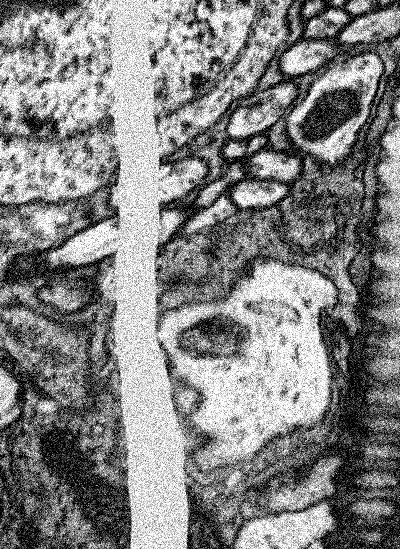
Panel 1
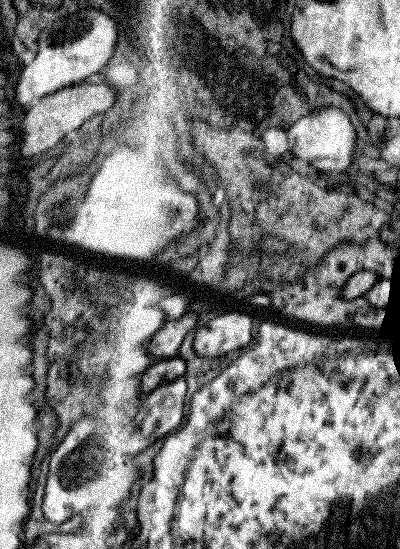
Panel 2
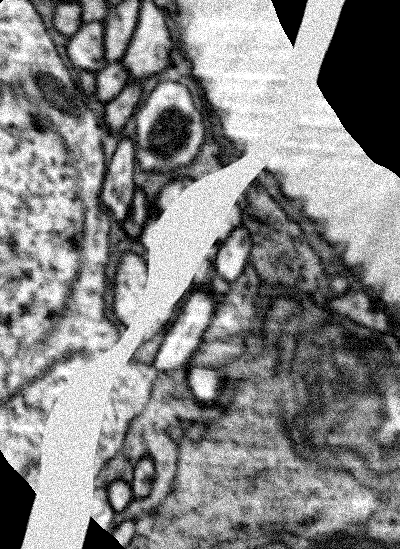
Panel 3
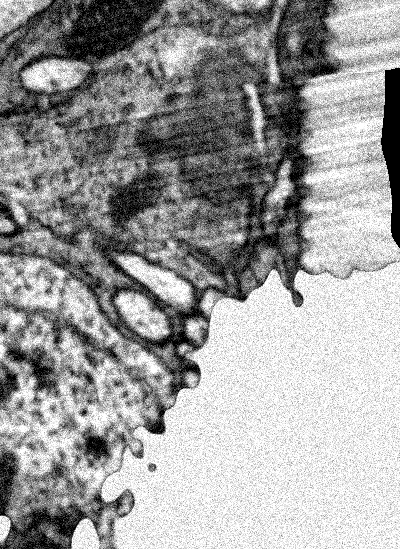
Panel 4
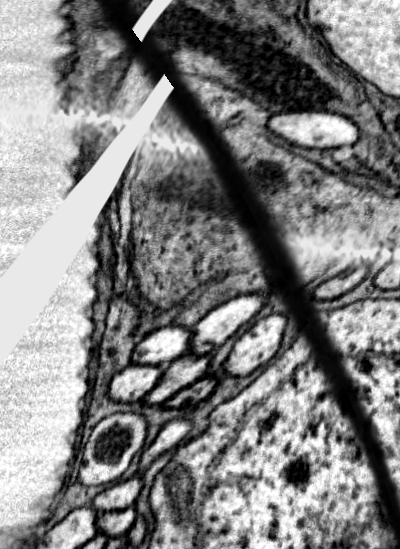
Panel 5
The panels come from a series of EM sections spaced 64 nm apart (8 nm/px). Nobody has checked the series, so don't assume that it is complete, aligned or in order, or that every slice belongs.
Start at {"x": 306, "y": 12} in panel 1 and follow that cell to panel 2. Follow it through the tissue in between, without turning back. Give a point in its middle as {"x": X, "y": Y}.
{"x": 120, "y": 535}

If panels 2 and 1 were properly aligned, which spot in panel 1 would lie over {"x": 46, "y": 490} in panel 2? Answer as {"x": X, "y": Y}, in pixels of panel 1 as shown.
{"x": 378, "y": 86}

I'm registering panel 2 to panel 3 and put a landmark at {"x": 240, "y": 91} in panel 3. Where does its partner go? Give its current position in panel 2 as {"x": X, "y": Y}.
{"x": 0, "y": 473}

